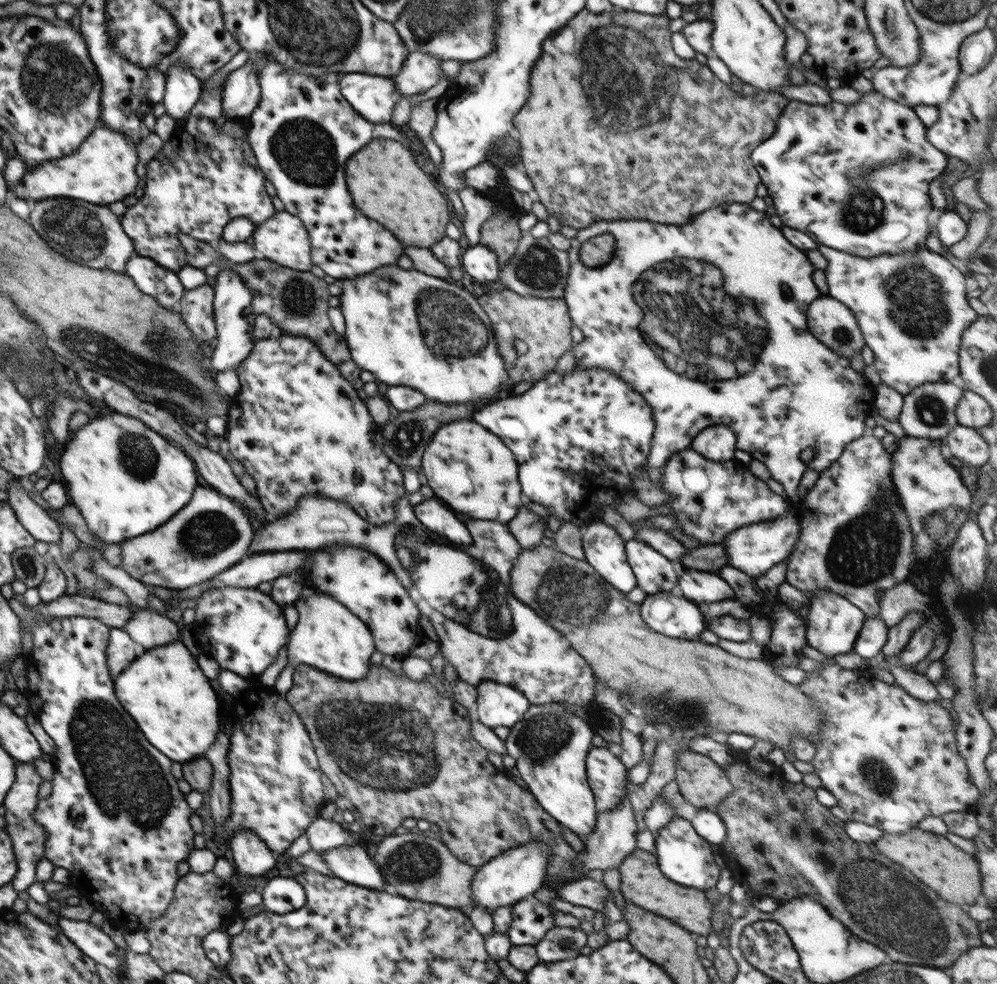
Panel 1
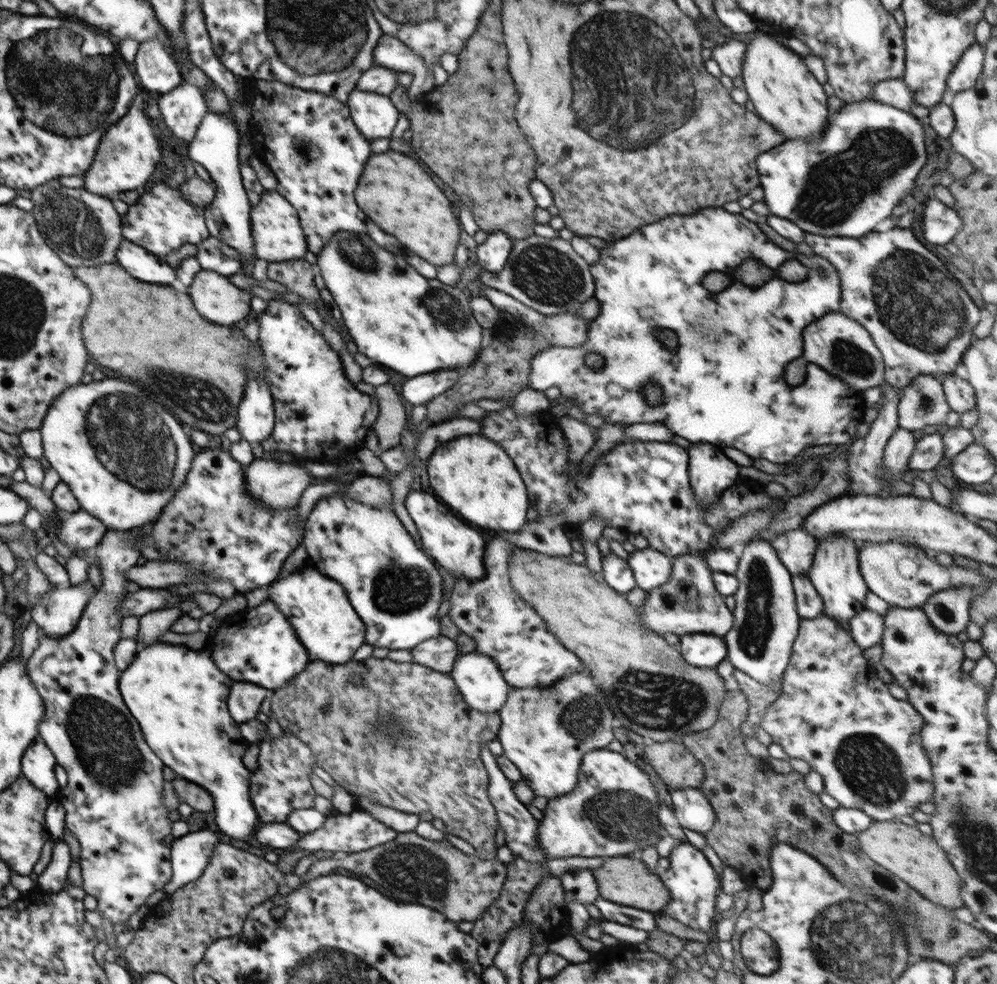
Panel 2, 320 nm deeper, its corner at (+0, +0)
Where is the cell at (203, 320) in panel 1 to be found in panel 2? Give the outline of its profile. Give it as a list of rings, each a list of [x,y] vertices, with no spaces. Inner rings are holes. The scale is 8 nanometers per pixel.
[[[200,270],[188,290],[196,311],[207,321],[228,326],[247,317],[250,294],[236,288],[229,278],[210,270]]]

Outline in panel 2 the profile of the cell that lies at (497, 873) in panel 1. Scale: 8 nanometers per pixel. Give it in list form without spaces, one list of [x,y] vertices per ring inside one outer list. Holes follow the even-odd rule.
[[[596,750],[585,754],[580,766],[578,786],[570,794],[554,797],[547,802],[544,818],[538,822],[539,841],[547,860],[564,857],[631,856],[634,850],[655,846],[664,833],[657,818],[660,806],[658,792],[648,776],[622,754]]]

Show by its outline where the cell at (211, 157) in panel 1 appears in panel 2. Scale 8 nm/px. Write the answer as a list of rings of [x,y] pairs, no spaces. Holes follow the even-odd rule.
[[[164,182],[164,184],[156,184],[150,192],[152,192],[152,198],[148,198],[148,196],[139,198],[121,217],[124,239],[154,253],[158,258],[162,258],[183,244],[197,245],[211,236],[205,223],[204,207],[195,206],[186,200],[182,196],[183,187],[172,189]]]

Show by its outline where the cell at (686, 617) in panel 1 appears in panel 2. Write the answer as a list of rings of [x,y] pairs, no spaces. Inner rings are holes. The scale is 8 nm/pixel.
[[[690,632],[689,634],[680,636],[679,641],[680,644],[678,647],[681,650],[684,660],[692,666],[698,668],[715,668],[722,660],[727,658],[727,644],[722,636]]]

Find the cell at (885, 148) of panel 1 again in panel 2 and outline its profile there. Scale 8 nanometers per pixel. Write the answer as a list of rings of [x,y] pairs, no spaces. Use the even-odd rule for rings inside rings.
[[[862,100],[846,103],[840,111],[830,110],[827,126],[811,138],[786,140],[755,161],[770,215],[790,220],[805,233],[858,238],[892,216],[892,209],[901,200],[912,202],[912,187],[927,156],[923,124],[912,113],[876,100]]]

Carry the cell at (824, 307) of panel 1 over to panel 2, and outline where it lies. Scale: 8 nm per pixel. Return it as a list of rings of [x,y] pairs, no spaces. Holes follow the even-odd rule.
[[[840,312],[824,315],[808,325],[804,332],[804,356],[828,374],[836,376],[856,390],[865,391],[885,382],[885,364],[874,340],[859,322]]]

